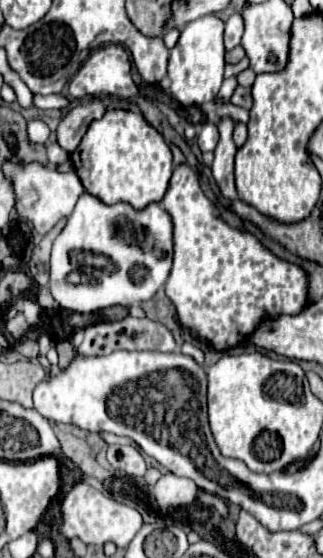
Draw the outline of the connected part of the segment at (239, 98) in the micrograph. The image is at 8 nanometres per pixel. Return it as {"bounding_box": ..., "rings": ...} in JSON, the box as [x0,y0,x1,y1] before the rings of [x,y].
{"bounding_box":[230,87,250,109],"rings":[[[236,87],[234,95],[230,97],[230,103],[234,103],[234,105],[240,105],[240,107],[246,107],[246,109],[250,109],[250,89]]]}

